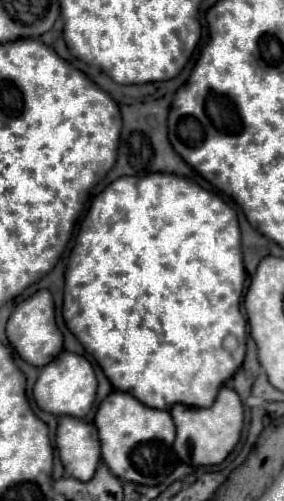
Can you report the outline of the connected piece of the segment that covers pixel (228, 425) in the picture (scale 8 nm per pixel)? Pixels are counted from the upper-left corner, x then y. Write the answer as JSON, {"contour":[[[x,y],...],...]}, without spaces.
{"contour":[[[228,385],[220,389],[212,407],[198,409],[198,407],[188,407],[188,405],[174,405],[170,413],[178,431],[176,441],[174,441],[174,453],[178,455],[182,463],[188,463],[188,465],[222,463],[228,457],[228,453],[236,447],[242,425],[244,425],[244,409],[242,409],[240,397]]]}

